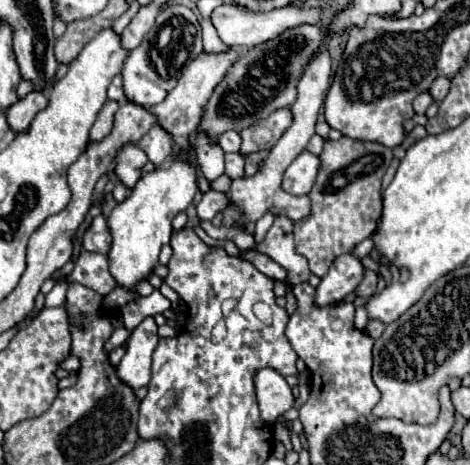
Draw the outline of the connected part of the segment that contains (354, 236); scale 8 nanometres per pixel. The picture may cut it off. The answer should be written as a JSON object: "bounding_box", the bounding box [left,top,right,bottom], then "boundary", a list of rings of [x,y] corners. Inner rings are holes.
{"bounding_box":[294,137,392,277],"boundary":[[[340,137],[338,141],[324,143],[320,161],[318,179],[308,193],[312,201],[312,215],[294,223],[294,243],[296,253],[308,259],[310,271],[324,277],[338,255],[350,253],[362,239],[374,233],[376,219],[382,209],[380,185],[392,163],[392,151],[380,149],[380,143],[374,141]]]}

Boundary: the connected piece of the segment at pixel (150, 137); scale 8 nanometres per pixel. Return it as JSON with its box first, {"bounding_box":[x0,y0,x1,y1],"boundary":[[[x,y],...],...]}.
{"bounding_box":[138,125,172,167],"boundary":[[[154,125],[148,135],[144,135],[138,143],[138,147],[148,155],[148,159],[158,167],[164,163],[172,153],[172,137],[168,137],[166,129],[160,129],[160,125]]]}

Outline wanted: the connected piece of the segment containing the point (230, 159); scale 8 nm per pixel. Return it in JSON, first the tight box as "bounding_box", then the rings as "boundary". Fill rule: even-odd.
{"bounding_box":[224,153,244,179],"boundary":[[[228,153],[224,175],[228,175],[230,179],[240,179],[244,175],[244,157],[236,153]]]}

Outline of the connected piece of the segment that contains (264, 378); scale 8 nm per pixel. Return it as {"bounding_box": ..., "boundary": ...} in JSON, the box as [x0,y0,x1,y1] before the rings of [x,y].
{"bounding_box":[254,369,294,425],"boundary":[[[258,369],[254,377],[254,387],[256,387],[256,397],[258,397],[258,407],[262,419],[272,425],[276,419],[294,407],[294,395],[286,379],[276,373],[276,369]]]}

